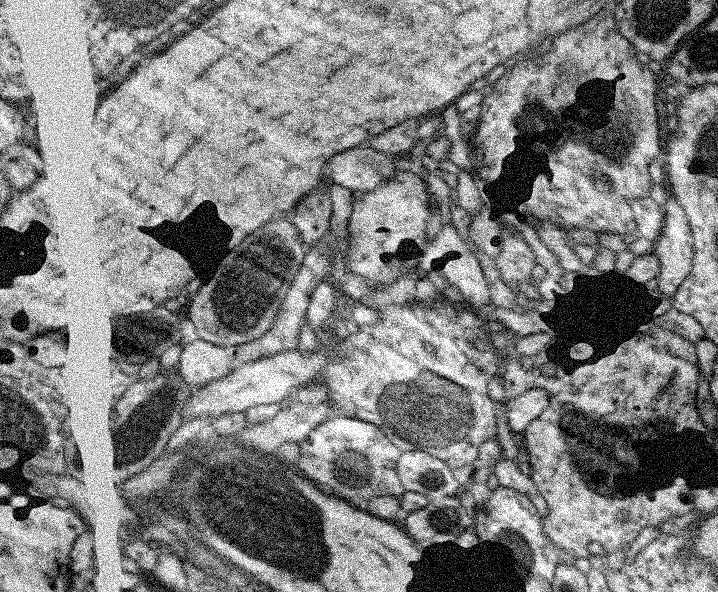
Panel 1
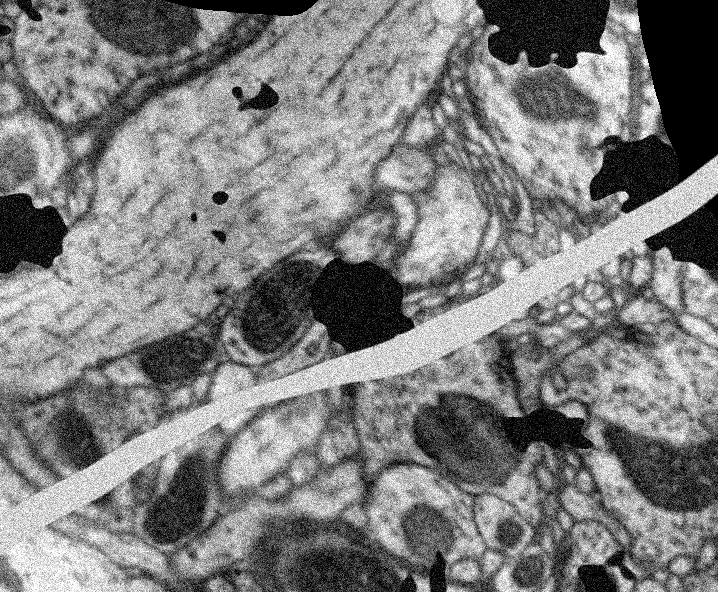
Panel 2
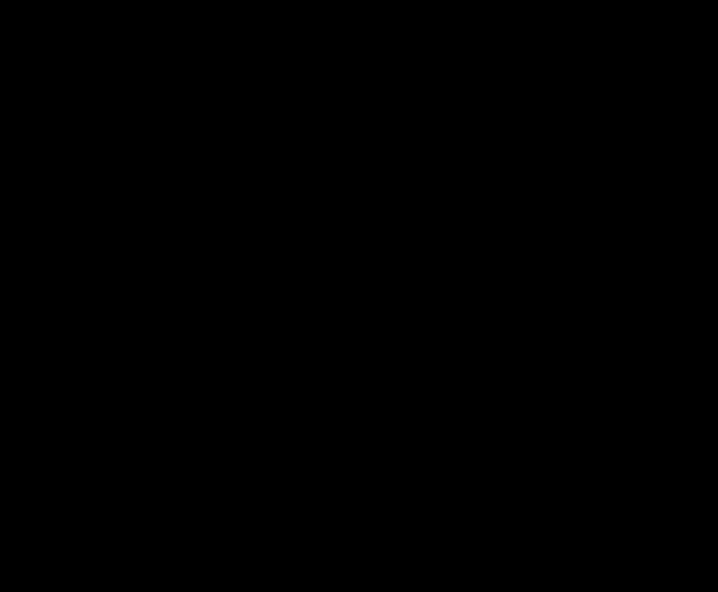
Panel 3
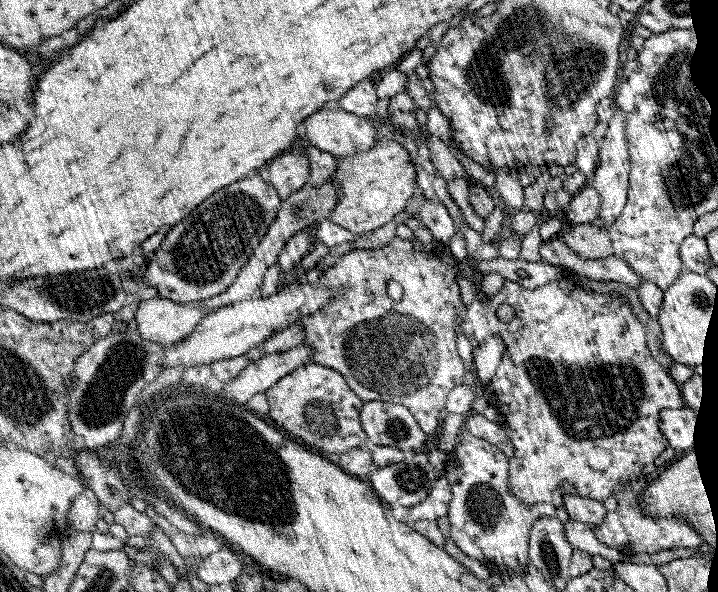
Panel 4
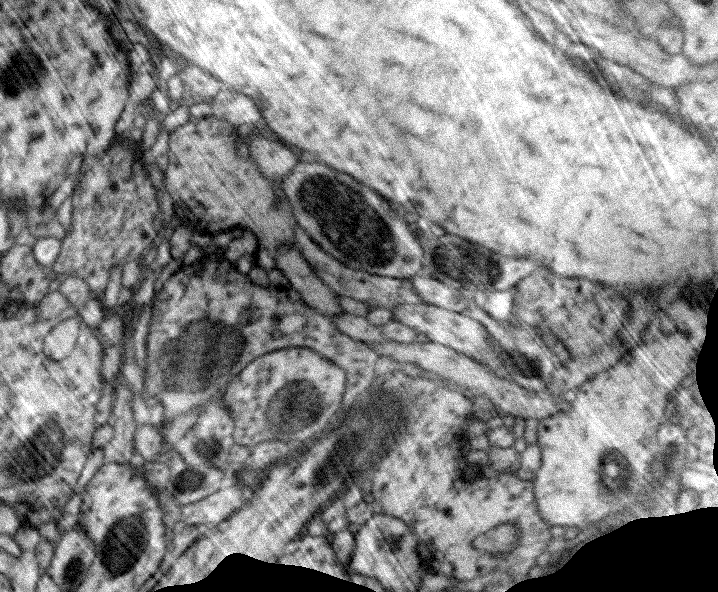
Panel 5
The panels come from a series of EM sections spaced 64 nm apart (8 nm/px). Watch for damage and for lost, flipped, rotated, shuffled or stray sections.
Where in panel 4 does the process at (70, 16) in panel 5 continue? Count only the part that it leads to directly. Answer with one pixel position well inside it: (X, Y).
(558, 30)

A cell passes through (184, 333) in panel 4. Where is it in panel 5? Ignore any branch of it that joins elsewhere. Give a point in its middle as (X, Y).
(432, 292)

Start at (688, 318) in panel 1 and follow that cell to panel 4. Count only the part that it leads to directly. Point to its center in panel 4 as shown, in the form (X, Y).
(558, 253)

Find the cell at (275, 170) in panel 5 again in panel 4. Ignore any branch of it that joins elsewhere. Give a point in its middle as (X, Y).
(290, 174)

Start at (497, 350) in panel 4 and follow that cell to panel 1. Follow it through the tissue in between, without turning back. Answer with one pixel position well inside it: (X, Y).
(524, 410)

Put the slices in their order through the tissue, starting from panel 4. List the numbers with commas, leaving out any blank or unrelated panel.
4, 1, 2, 5

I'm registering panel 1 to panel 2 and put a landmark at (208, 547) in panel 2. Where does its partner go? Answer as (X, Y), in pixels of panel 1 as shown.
(148, 473)

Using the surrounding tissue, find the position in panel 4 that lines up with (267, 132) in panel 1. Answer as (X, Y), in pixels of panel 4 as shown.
(231, 90)

